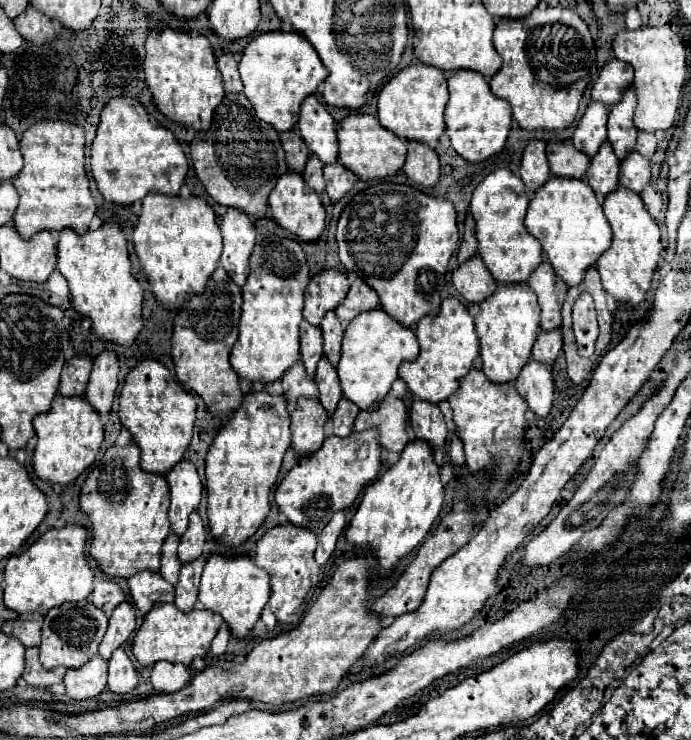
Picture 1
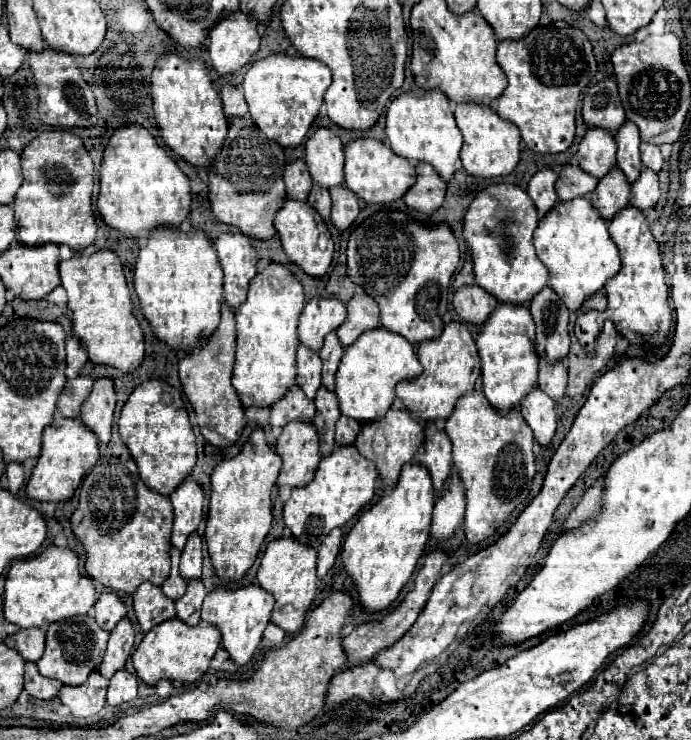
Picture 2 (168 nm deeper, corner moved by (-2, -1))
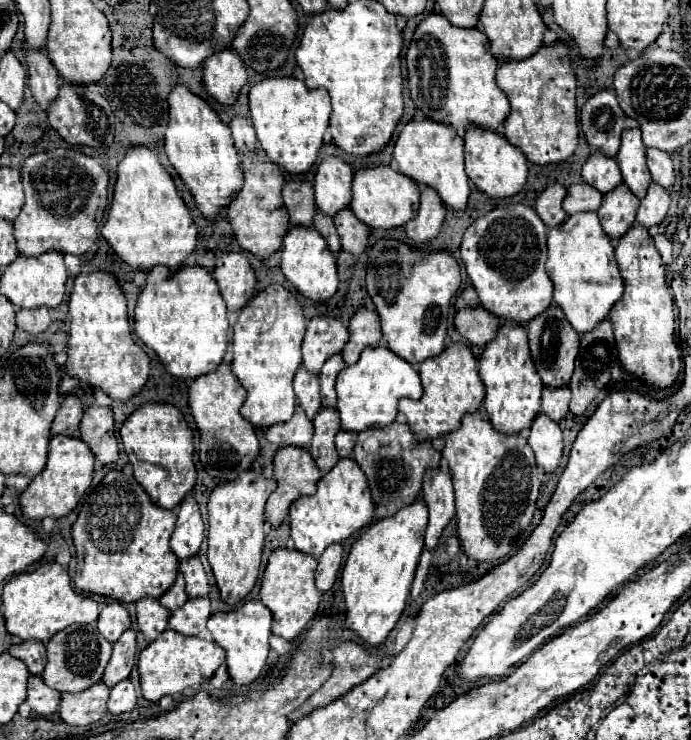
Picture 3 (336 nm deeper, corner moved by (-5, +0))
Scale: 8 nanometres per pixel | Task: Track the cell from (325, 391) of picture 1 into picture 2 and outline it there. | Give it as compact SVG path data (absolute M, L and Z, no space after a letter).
M320 386L314 398L314 404L318 408L314 424L320 434L320 452L322 456L326 456L334 450L334 424L340 418L338 398L332 390L328 390L326 386Z

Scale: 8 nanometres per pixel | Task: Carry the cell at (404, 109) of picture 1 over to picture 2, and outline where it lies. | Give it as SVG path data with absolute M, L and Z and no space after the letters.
M408 90L390 100L386 112L386 138L396 154L412 162L430 162L446 182L458 168L462 134L454 120L452 102L442 90Z

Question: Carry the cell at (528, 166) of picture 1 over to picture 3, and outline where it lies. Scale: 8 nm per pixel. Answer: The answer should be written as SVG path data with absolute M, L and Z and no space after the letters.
M555 183L555 185L549 185L549 187L545 189L545 193L541 193L541 197L539 197L537 203L535 203L537 215L539 215L539 217L543 219L543 223L545 223L547 227L551 227L551 229L563 225L565 219L567 219L567 213L565 213L563 207L561 207L565 195L567 195L565 187Z

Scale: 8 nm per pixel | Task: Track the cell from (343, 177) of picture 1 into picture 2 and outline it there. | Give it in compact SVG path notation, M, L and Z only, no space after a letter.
M332 188L330 190L332 196L332 216L330 220L334 222L334 226L338 230L346 230L360 212L360 200L356 194L352 194L352 190L346 188Z

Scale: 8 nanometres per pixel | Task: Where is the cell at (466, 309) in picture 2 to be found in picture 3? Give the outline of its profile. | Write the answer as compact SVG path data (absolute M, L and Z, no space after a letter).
M483 307L475 309L461 309L455 315L455 329L475 347L483 349L487 343L491 343L497 337L497 331L501 327L501 321L497 317L491 317Z

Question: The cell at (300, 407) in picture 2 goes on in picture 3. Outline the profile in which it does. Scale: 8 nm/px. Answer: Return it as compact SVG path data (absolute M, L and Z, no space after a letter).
M295 409L295 417L287 421L287 425L273 425L267 429L267 441L277 447L301 447L307 449L313 437L313 423L303 417L301 409Z

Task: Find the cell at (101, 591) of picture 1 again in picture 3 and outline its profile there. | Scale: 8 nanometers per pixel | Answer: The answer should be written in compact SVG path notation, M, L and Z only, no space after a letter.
M121 603L103 605L97 621L97 629L107 641L115 643L123 635L123 631L127 631L129 627L131 627L131 617Z

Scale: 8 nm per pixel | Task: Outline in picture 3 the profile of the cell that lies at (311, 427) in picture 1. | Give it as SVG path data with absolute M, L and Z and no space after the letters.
M279 449L275 455L275 461L273 461L273 479L277 481L277 489L271 493L271 497L267 501L265 521L273 529L277 529L285 521L285 517L289 515L289 507L293 501L297 501L301 497L309 497L317 491L319 477L323 477L323 473L311 461L309 451L305 451L305 449Z

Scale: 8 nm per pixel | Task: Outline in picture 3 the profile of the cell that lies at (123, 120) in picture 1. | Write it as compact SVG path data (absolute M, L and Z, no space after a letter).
M131 147L119 163L119 177L101 235L107 239L117 257L135 271L147 271L163 265L173 273L183 267L187 257L195 251L199 231L191 213L179 197L171 175L147 147Z

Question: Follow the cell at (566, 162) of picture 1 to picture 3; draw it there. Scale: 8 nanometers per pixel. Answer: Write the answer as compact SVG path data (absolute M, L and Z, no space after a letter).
M577 183L567 189L563 209L567 215L575 215L583 211L597 211L601 207L601 201L603 201L603 195L597 189L591 189L585 183Z

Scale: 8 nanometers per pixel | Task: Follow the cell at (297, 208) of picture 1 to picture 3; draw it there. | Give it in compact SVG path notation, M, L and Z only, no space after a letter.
M291 227L289 229L289 233L283 239L281 271L293 283L293 287L303 297L311 299L313 303L323 303L323 301L331 299L337 291L337 285L339 285L335 255L331 255L331 251L327 249L325 239L313 227L303 227L303 229Z

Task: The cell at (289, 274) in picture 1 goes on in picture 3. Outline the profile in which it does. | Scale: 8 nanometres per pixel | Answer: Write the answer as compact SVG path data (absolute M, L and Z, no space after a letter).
M269 285L265 291L257 293L257 297L253 297L253 299L239 311L239 315L237 315L237 323L233 325L233 363L231 363L231 371L233 371L233 375L239 379L239 383L247 389L247 401L245 401L245 405L241 407L241 415L243 415L249 423L253 423L253 427L257 427L257 429L267 429L269 425L285 423L285 421L289 421L289 419L293 417L293 411L295 411L293 377L295 377L295 373L297 373L297 369L299 369L299 365L301 365L301 343L303 343L303 337L305 337L305 327L307 327L307 323L305 323L301 305L299 305L297 299L295 299L285 287L281 287L281 285Z

